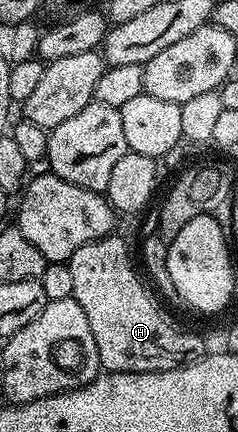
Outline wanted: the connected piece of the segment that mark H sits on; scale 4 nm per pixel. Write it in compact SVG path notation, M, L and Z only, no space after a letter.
M113 233L82 245L67 262L73 282L71 298L82 305L82 313L90 321L101 368L105 372L150 373L178 369L201 358L204 355L201 336L179 327L152 300L153 292L146 286L138 267L136 272L132 255L118 235Z

